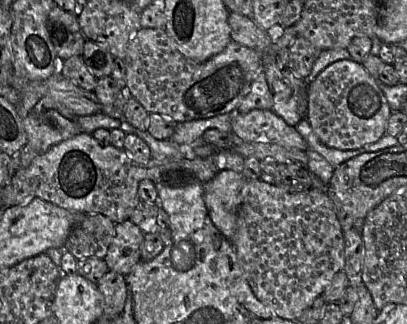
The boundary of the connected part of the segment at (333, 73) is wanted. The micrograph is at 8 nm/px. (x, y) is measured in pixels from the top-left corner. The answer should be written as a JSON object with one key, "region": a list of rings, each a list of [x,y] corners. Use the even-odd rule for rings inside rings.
{"region":[[[352,59],[330,64],[308,84],[306,119],[318,139],[327,147],[355,150],[376,142],[386,134],[391,113],[388,101],[374,77]]]}

